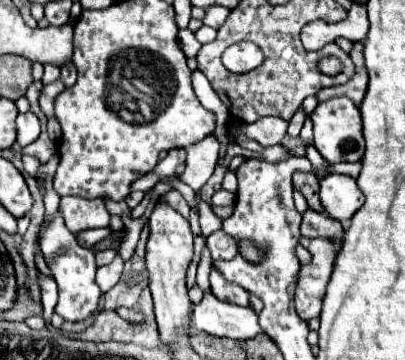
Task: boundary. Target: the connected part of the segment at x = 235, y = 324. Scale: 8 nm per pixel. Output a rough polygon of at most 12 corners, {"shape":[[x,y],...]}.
{"shape":[[212,293],[194,307],[190,325],[230,339],[264,333],[254,309]]}

